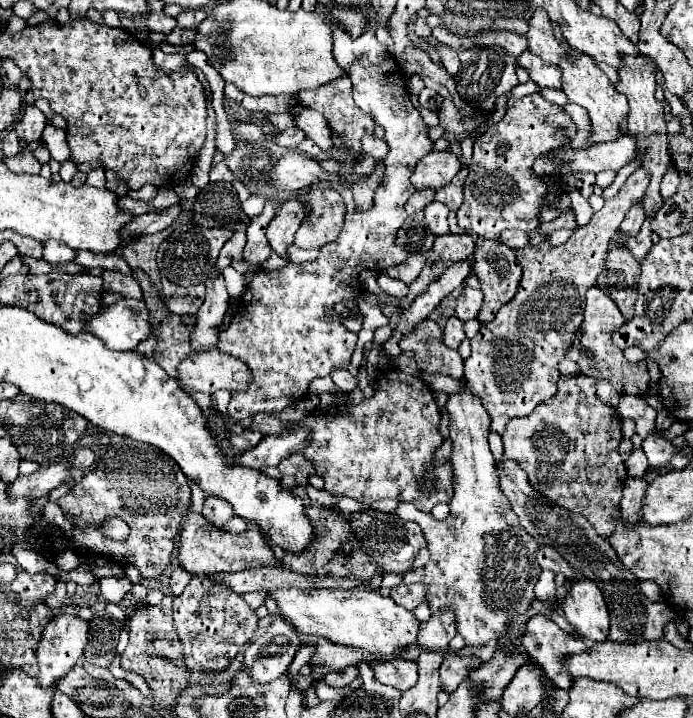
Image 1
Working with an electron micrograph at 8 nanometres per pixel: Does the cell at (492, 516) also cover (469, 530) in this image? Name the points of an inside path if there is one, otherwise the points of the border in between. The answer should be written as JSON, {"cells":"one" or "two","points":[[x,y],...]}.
{"cells":"one","points":[[491,520]]}

